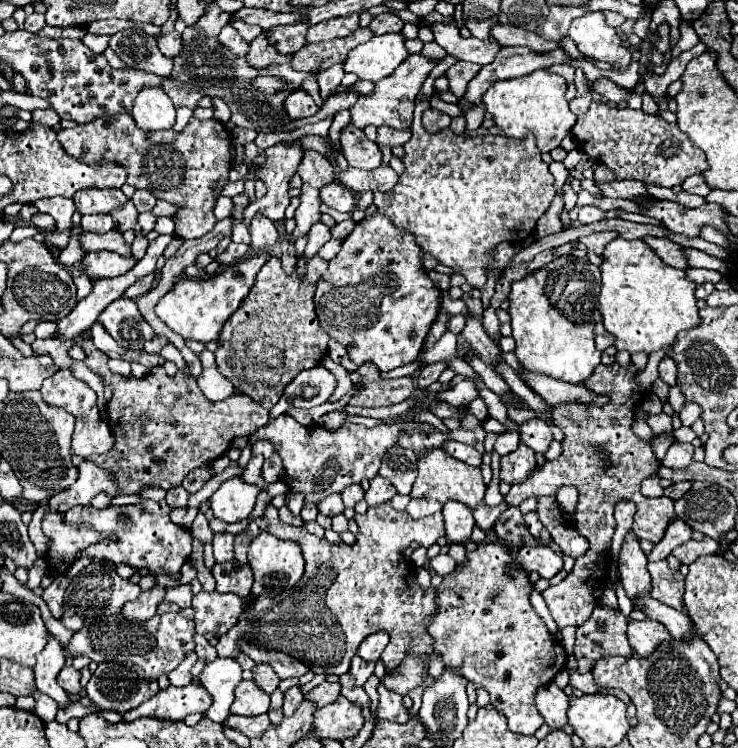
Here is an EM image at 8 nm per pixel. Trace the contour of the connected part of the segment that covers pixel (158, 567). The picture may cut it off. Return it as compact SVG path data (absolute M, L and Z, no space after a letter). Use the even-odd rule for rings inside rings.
M145 500L137 506L121 506L121 508L105 508L105 510L97 510L93 506L75 506L69 512L65 512L65 520L85 522L93 526L93 530L101 530L101 532L117 530L117 542L103 542L97 546L89 546L89 550L83 550L81 556L89 554L97 560L123 562L133 568L149 568L151 574L159 576L159 574L177 574L191 554L189 530L171 524L169 512L171 508L167 506L165 500L161 502Z

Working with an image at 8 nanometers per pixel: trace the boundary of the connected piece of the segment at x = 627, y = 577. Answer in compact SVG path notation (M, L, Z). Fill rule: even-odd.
M633 530L625 536L625 542L619 552L619 574L621 584L629 598L637 594L649 592L649 572L647 572L647 556L639 546L639 538Z

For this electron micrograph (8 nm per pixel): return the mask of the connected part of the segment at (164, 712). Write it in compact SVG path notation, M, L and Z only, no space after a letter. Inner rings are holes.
M187 684L187 686L169 686L161 690L157 696L149 698L141 706L129 710L125 714L125 720L137 720L141 716L151 716L151 718L171 718L171 720L183 720L185 716L193 712L207 712L209 706L213 704L211 694L197 684Z

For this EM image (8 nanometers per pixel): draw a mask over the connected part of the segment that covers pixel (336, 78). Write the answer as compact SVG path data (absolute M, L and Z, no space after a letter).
M341 64L337 66L331 66L329 70L323 70L321 74L317 74L317 82L319 82L319 94L323 100L327 100L335 90L337 86L341 84L341 78L343 78L343 70L341 70Z

